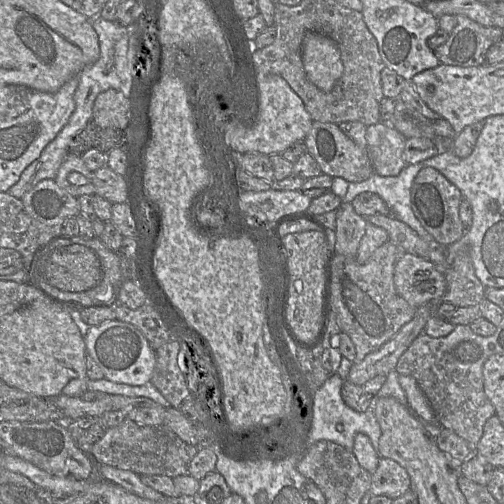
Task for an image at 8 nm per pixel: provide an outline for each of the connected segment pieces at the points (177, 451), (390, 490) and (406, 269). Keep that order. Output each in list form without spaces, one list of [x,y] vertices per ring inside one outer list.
[[[126,418],[120,425],[109,428],[91,448],[94,464],[105,464],[138,475],[165,475],[170,478],[189,474],[191,460],[198,449],[179,438],[165,425],[146,426]]]
[[[380,457],[376,471],[371,475],[371,496],[396,499],[411,490],[408,472],[396,461]]]
[[[398,249],[393,281],[399,296],[414,308],[442,297],[446,291],[444,273],[431,262],[405,250]]]

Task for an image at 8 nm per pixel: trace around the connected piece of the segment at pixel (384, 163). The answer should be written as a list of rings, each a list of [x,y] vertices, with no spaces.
[[[377,123],[367,127],[367,152],[374,173],[397,176],[407,165],[404,159],[406,139],[393,126]]]

